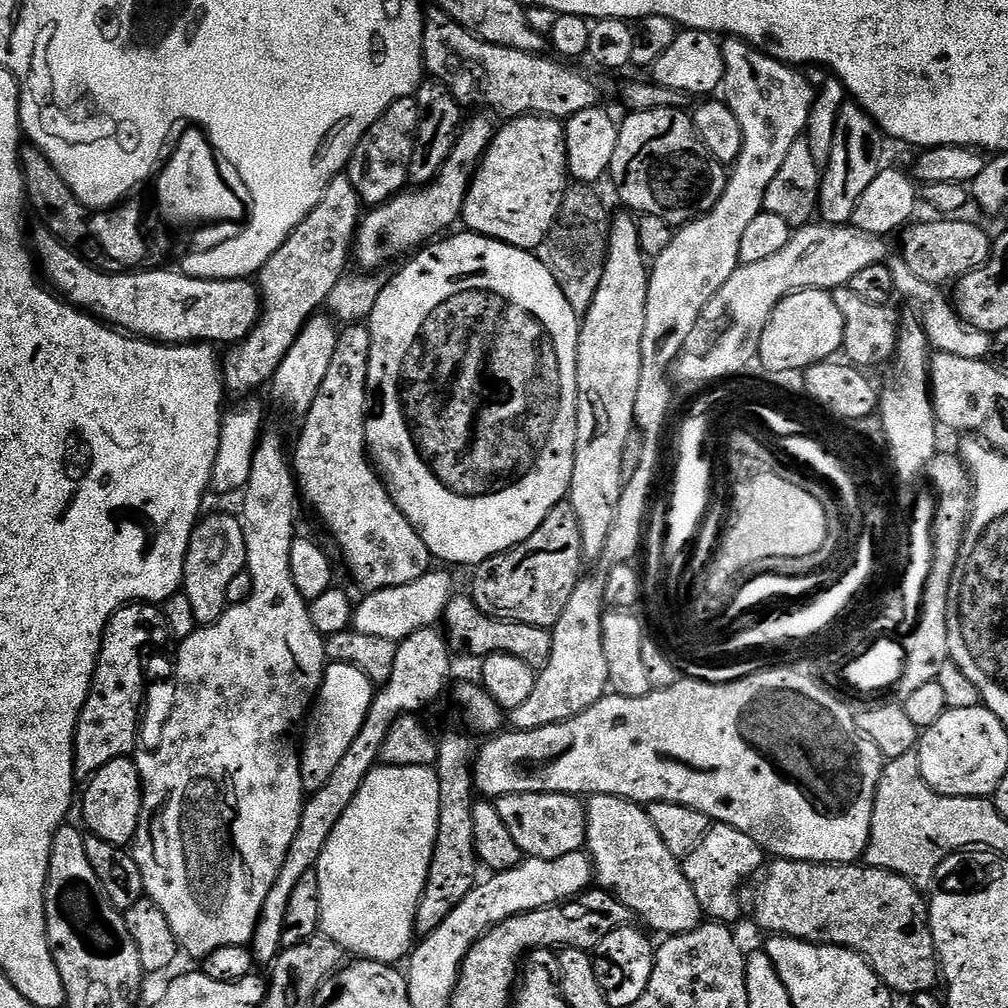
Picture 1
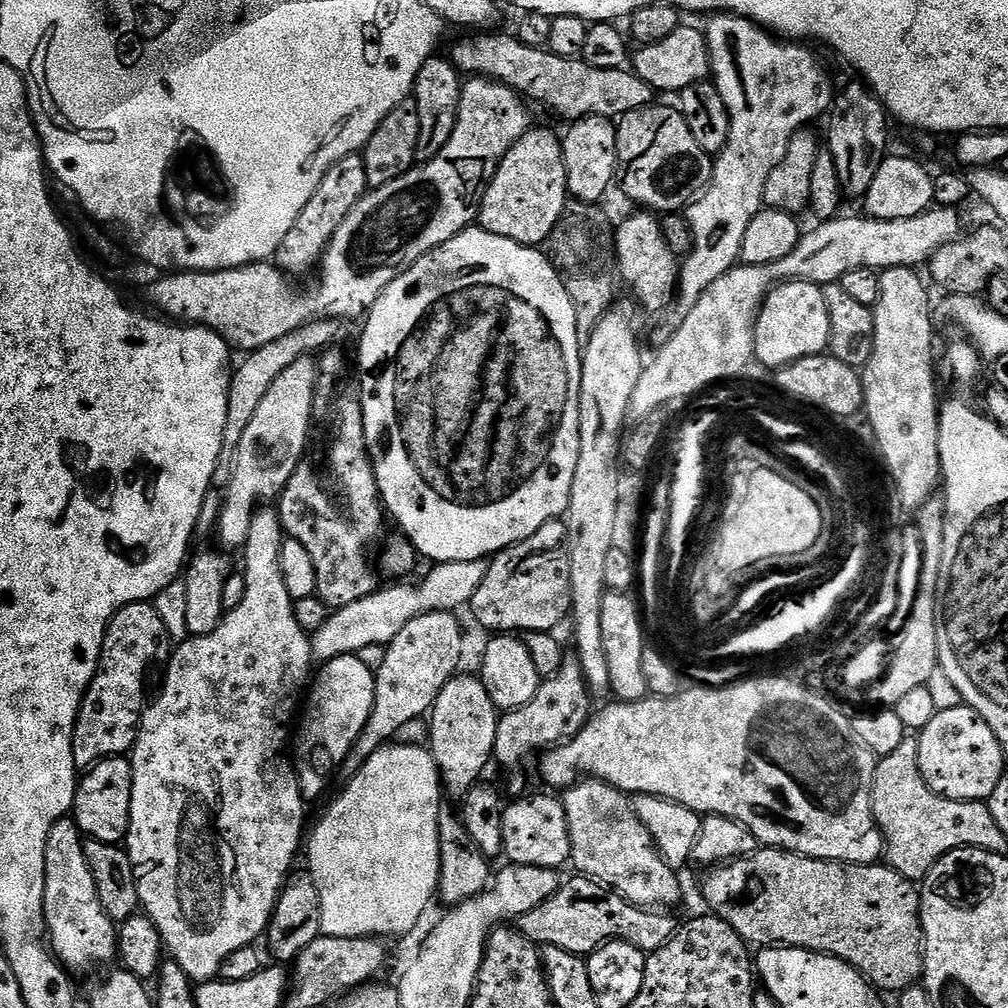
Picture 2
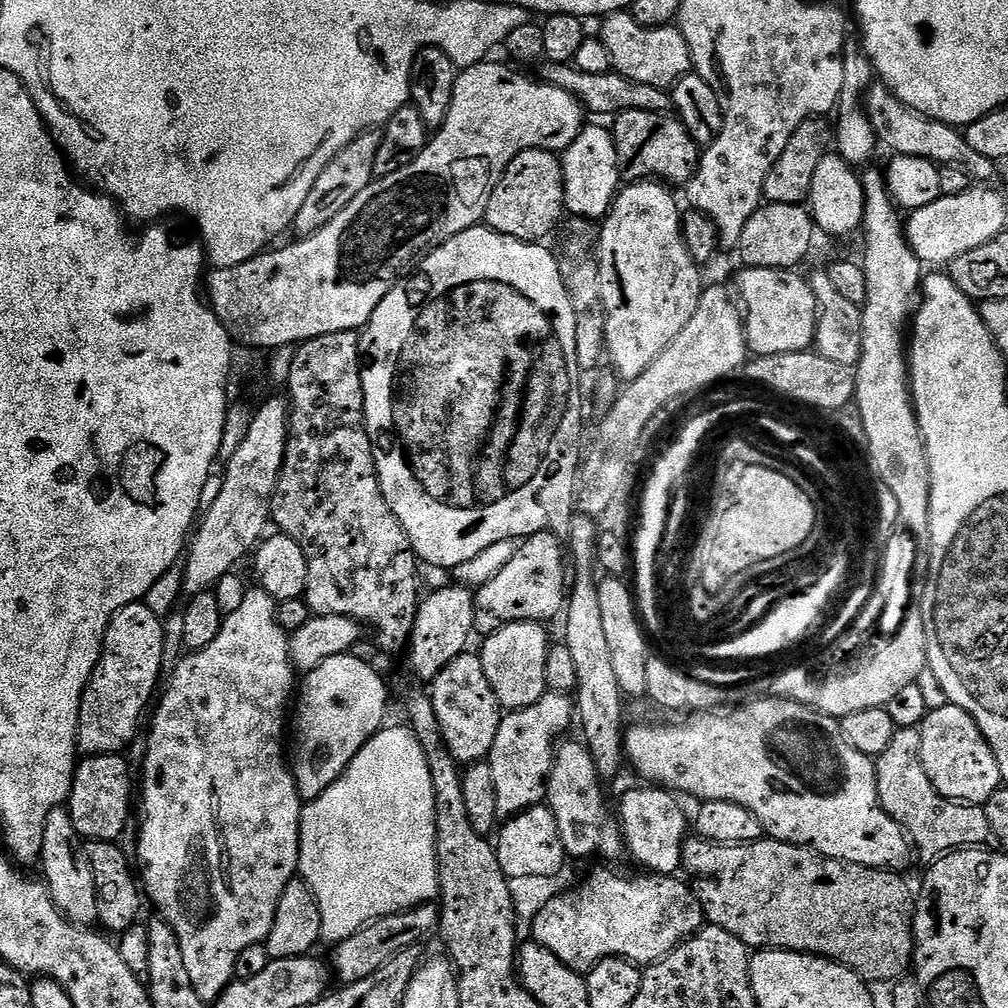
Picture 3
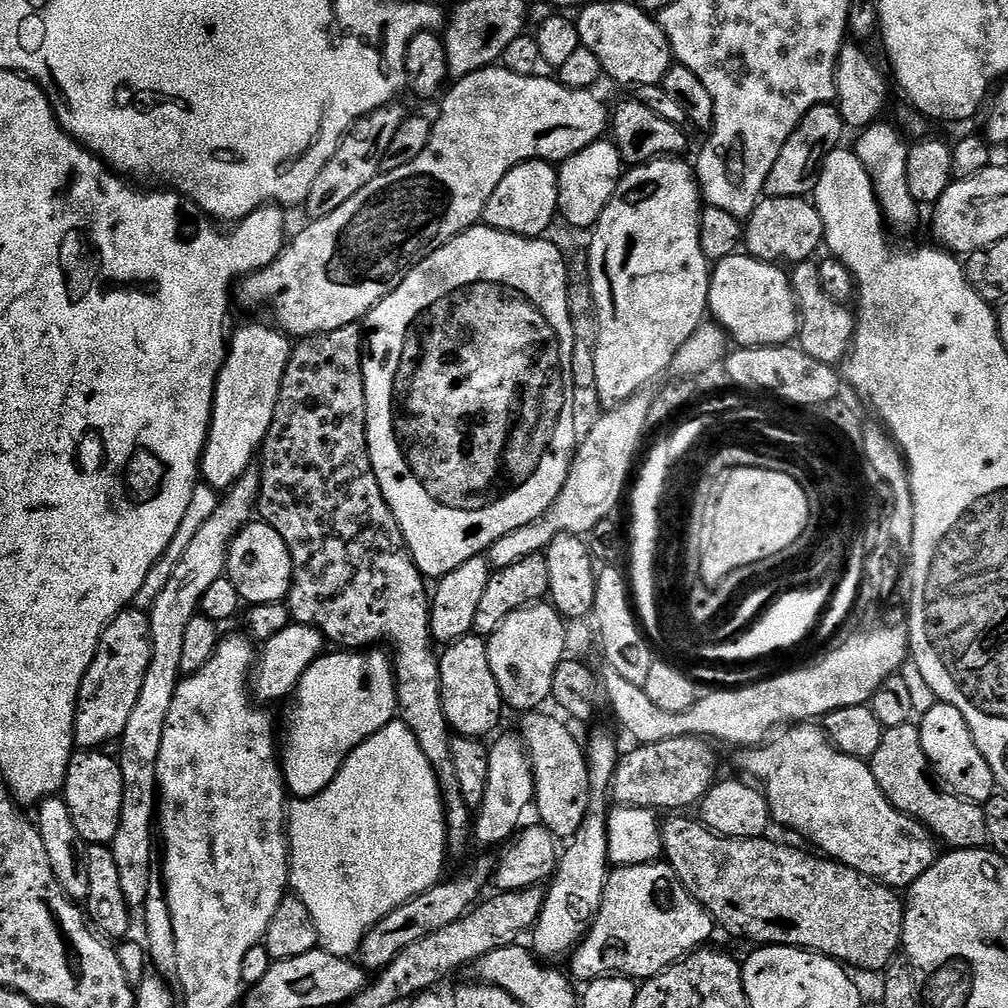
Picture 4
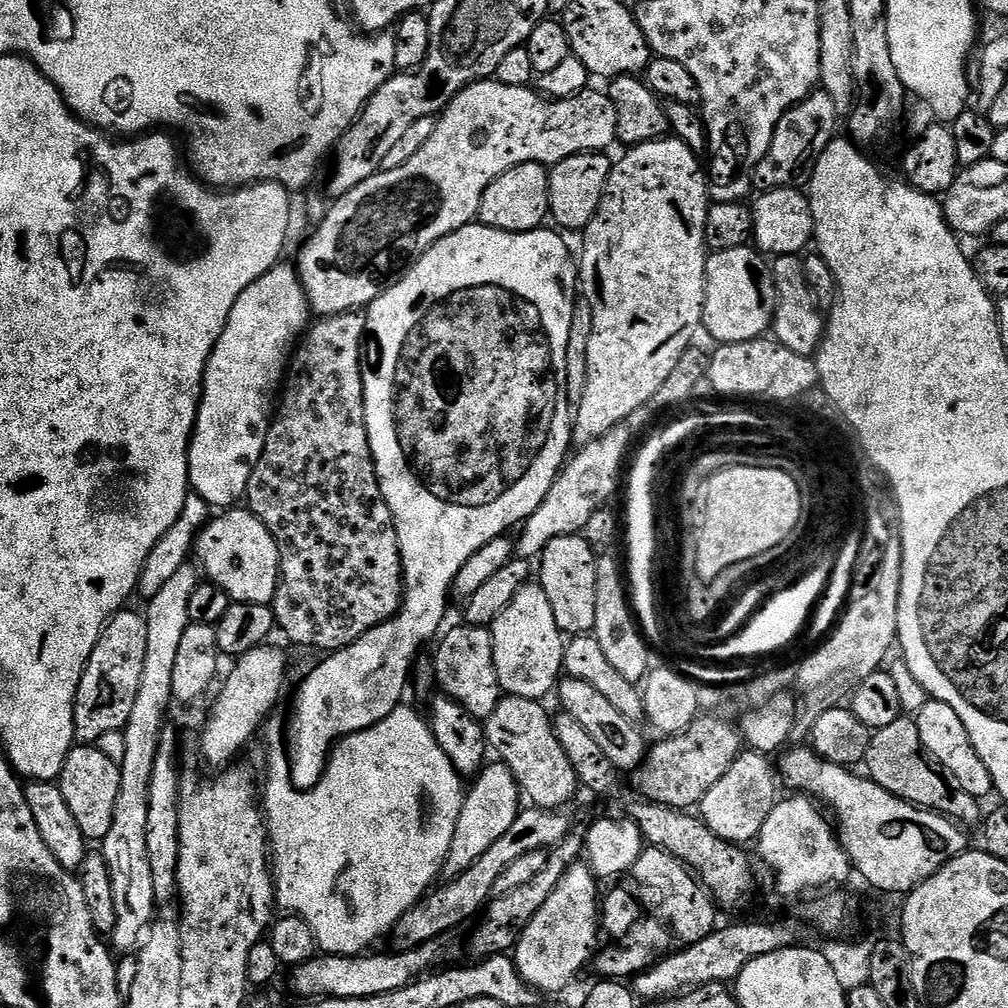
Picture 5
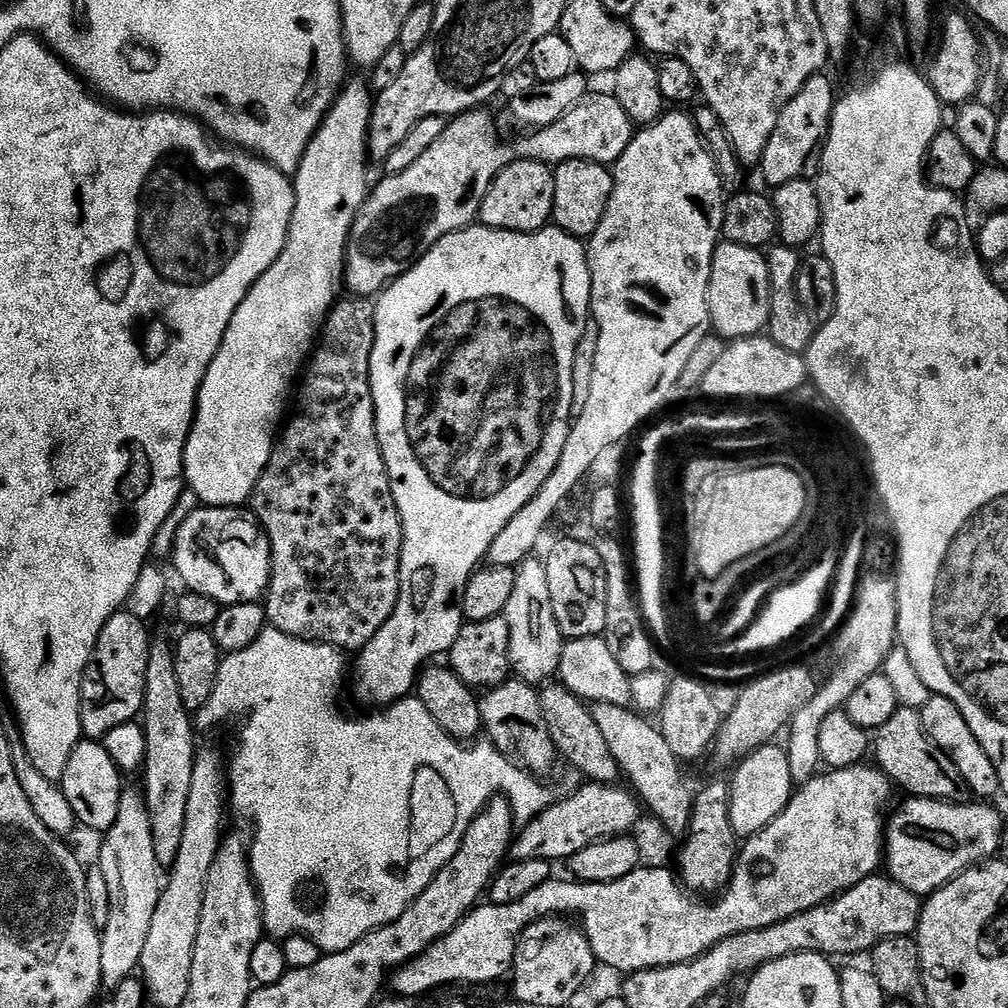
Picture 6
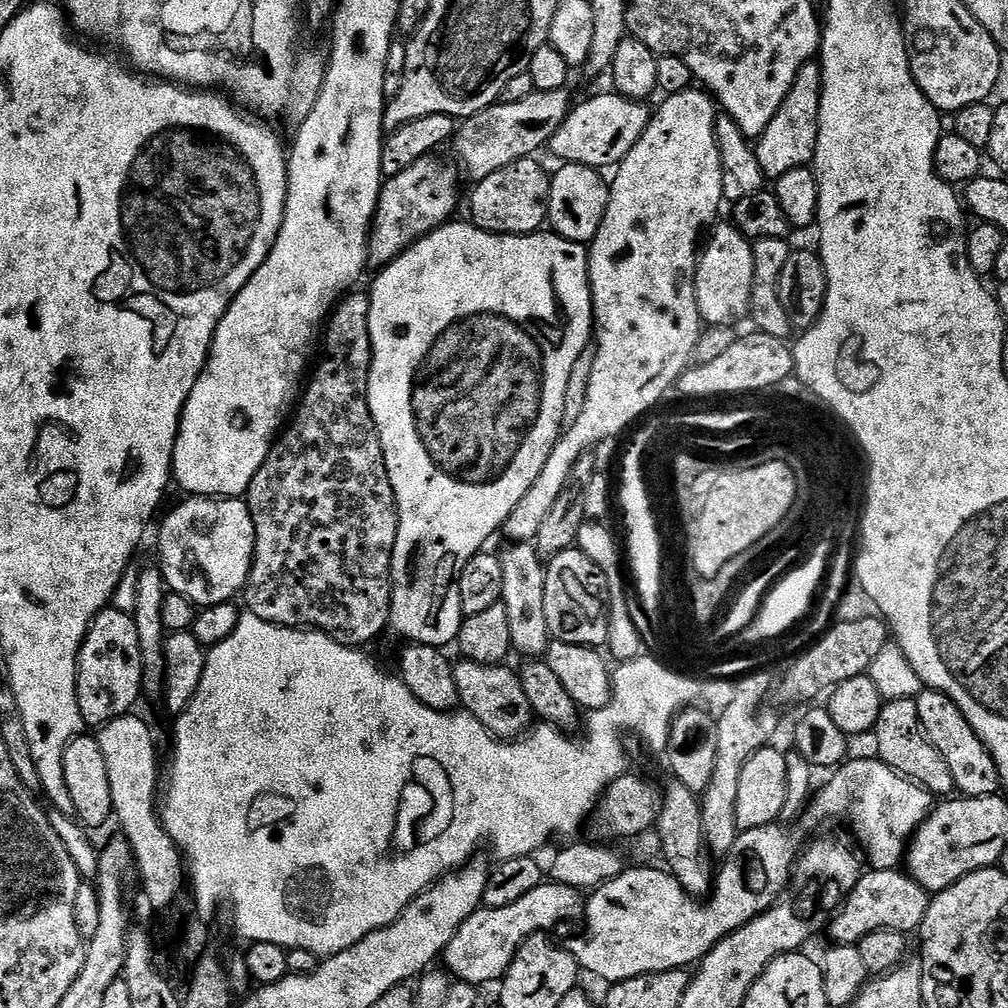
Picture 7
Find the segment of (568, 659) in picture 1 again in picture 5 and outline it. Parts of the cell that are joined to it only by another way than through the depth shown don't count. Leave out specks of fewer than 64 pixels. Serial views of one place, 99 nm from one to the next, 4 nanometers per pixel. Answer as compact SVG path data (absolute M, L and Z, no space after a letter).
M503 762L495 763L489 763L479 773L475 781L477 784L467 789L464 805L458 814L452 845L448 851L449 865L460 864L461 869L470 867L475 860L482 858L482 854L486 854L486 850L490 850L490 846L494 846L494 842L498 842L498 838L506 834L506 830L510 830L510 826L514 826L521 814L522 793L514 774Z

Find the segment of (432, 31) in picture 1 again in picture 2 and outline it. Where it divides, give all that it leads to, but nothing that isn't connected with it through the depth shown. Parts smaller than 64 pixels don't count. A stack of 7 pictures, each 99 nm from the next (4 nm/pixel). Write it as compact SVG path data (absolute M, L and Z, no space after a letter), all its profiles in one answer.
M509 33L484 36L474 42L466 40L453 48L450 59L458 72L472 78L497 80L507 88L514 89L525 101L537 100L545 104L564 122L581 120L587 116L601 116L615 121L653 103L654 90L627 67L601 70L599 66L590 66L582 58L571 60L543 48L526 46Z

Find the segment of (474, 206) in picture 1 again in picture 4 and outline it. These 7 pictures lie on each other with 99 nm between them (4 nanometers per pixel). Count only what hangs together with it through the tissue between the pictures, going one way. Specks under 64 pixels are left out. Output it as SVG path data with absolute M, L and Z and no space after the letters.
M525 160L517 168L512 168L502 182L498 182L498 190L488 199L482 217L483 223L489 228L497 228L499 232L513 232L515 236L540 238L552 224L552 219L557 219L560 210L560 177L557 169L547 160Z

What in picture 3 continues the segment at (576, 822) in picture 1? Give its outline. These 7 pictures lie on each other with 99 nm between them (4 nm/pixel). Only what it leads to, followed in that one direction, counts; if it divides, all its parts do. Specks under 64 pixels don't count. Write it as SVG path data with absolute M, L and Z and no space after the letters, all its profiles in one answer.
M547 806L527 808L525 812L505 819L499 825L494 847L498 866L502 866L505 876L509 880L554 875L566 863L562 838L558 834L558 822L554 818L552 809Z

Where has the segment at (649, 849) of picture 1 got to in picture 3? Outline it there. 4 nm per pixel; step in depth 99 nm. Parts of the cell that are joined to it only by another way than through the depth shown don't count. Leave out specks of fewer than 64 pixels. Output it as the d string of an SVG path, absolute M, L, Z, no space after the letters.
M561 743L555 749L552 773L548 775L547 807L552 809L558 822L558 834L569 857L584 860L587 856L601 856L604 860L616 860L625 855L624 834L620 831L619 819L608 809L604 801L602 781L596 773L592 755L583 743Z

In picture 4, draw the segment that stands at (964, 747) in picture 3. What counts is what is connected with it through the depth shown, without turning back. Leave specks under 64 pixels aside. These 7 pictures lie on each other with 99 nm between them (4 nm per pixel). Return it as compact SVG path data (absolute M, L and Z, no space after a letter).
M937 702L929 712L919 717L918 727L922 750L926 750L926 758L939 783L963 800L971 800L981 806L985 804L997 791L998 785L982 750L978 750L974 742L974 734L966 718L962 718L960 711L949 704Z

